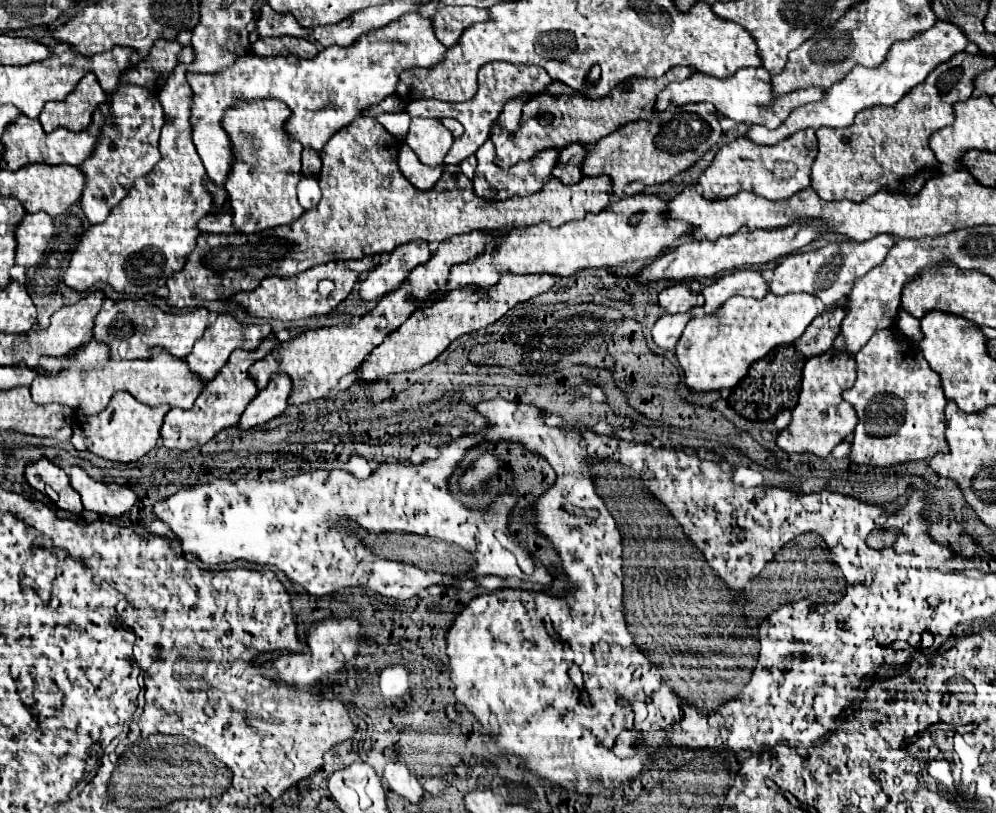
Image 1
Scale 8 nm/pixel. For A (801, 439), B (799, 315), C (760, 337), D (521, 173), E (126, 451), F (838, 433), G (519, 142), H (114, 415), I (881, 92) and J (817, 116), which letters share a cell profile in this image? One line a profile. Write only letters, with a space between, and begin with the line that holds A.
A F
B C
D
E H
G
I J

